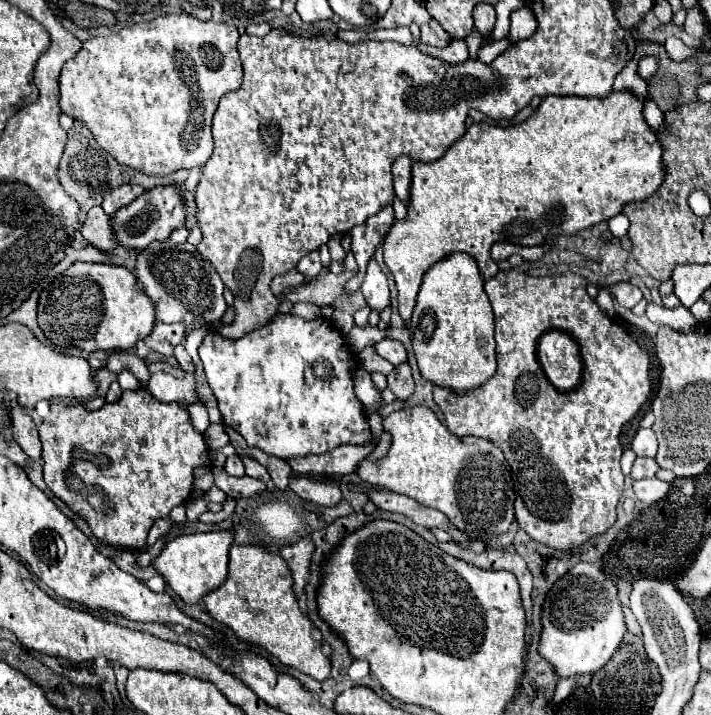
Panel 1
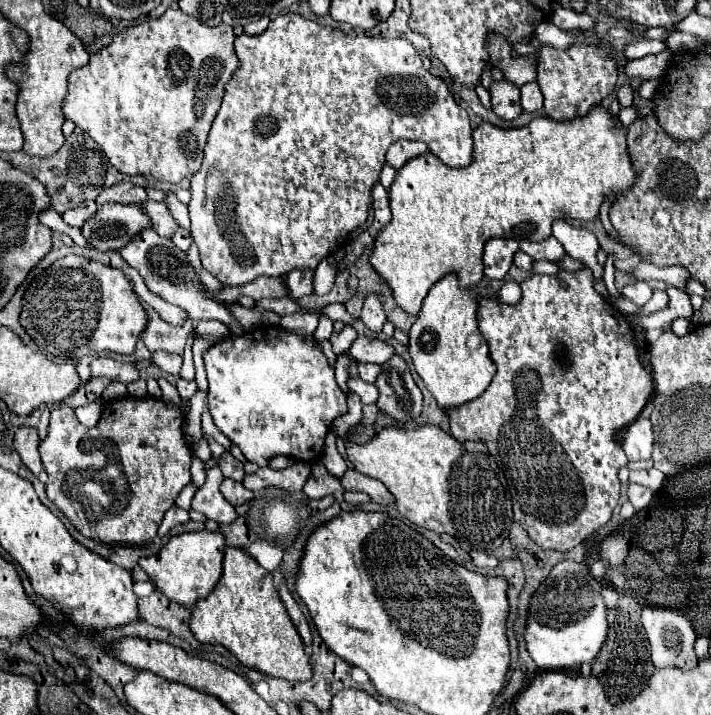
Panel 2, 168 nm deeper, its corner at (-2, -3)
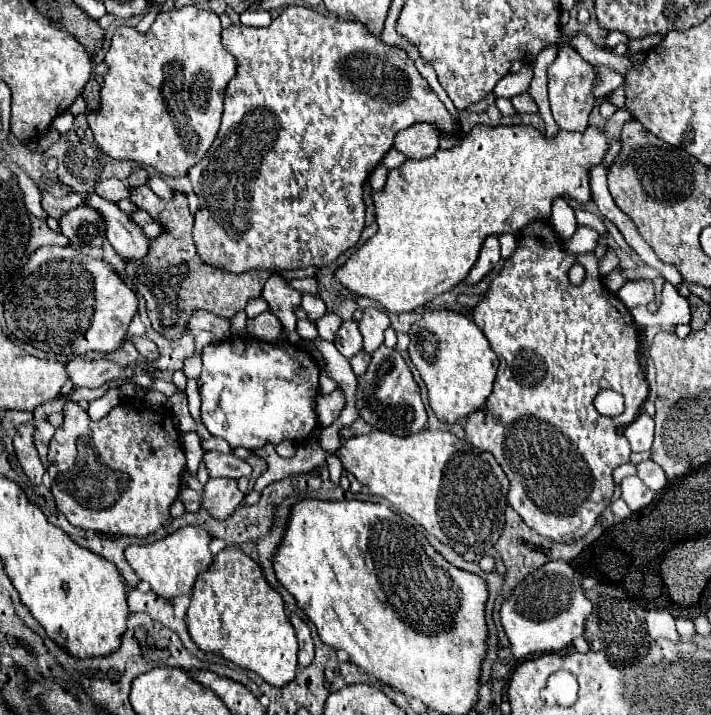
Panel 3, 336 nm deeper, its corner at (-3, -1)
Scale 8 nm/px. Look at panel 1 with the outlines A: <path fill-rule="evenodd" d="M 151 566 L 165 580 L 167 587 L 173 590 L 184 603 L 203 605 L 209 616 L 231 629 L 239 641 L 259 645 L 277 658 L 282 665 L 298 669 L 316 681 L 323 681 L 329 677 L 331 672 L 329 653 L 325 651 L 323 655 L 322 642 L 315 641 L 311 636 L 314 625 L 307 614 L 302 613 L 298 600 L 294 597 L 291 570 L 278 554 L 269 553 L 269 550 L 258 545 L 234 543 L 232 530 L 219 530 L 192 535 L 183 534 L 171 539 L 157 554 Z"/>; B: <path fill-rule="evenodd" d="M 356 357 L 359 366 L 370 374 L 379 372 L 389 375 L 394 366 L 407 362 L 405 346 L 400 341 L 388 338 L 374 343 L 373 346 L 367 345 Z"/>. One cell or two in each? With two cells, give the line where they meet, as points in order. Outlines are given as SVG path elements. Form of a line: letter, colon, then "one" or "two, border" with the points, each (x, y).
A: two, border (233, 543), (228, 549), (226, 576), (221, 584), (213, 588), (202, 598), (201, 603)
B: two, border (373, 346), (372, 348), (380, 356), (394, 365)

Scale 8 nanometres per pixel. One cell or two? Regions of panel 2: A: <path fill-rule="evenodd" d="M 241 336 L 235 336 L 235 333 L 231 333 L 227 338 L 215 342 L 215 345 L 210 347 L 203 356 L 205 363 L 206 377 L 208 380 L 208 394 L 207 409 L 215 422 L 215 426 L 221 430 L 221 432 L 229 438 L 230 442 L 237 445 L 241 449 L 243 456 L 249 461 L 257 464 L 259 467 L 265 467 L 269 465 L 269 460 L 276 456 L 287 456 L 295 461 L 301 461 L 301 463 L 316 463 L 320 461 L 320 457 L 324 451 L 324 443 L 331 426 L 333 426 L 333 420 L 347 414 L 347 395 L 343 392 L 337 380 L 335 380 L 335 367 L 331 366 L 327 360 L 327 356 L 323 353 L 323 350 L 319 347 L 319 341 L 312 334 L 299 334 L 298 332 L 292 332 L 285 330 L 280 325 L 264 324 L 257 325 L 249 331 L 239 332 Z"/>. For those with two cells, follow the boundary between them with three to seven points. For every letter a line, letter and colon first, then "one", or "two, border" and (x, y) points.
A: one

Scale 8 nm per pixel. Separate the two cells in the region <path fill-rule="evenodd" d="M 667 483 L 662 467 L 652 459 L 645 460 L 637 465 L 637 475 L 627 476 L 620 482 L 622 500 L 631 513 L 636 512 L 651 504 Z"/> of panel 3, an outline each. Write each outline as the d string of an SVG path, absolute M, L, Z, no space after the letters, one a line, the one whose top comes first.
M652 459L645 460L637 465L637 476L651 488L655 494L667 486L667 479L662 467L654 463Z
M637 475L622 479L620 490L622 491L622 500L628 505L631 513L651 504L656 495Z

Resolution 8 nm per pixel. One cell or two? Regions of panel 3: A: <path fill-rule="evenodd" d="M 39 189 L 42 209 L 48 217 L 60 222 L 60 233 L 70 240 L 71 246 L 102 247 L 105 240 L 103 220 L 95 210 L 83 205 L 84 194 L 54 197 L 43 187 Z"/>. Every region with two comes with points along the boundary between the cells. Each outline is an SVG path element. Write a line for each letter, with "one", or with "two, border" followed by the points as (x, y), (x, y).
A: two, border (82, 205), (80, 204), (68, 209), (59, 220)

